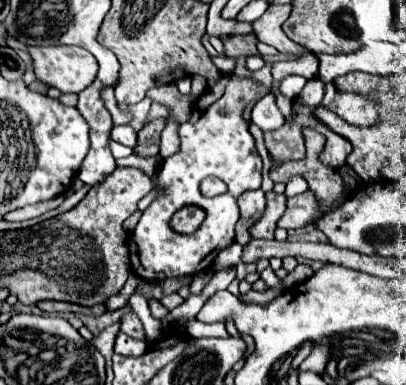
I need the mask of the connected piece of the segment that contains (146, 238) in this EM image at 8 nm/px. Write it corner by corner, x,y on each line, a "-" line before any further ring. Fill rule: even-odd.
224,73
222,79
196,101
190,121
180,125
180,129
178,129
178,135
180,135
180,141
182,141
180,151
176,155
172,155
172,157
162,161
160,171
158,171
158,179
156,179
158,195
154,197
150,207
142,213
134,233
130,235
130,265
132,265
132,271
136,275
140,275
142,279
164,281
164,279
170,279
170,277
196,275
200,271
210,269
214,265
216,253
226,249
228,245
232,245
232,241
234,241
234,225
236,225
236,221
240,217
236,197
242,195
248,189
260,189
260,183
262,183
262,175
260,175
262,161
260,161
260,157
256,153
254,137
248,131
248,123
242,119
244,105
248,101
252,101
254,97
258,97
258,93
260,93
260,85
252,83
250,79
242,79
242,77
234,75
234,73
-
222,109
226,109
228,113
222,115
-
204,177
218,177
218,179
222,179
228,185
228,193
224,193
220,197
212,197
212,199
204,197
198,191
198,185
200,185
200,181
-
184,205
198,205
198,207
202,207
206,211
206,219
204,219
204,223
200,225
200,229
196,233
192,233
192,235
182,239
182,235
178,235
178,233
174,233
170,229
168,221

